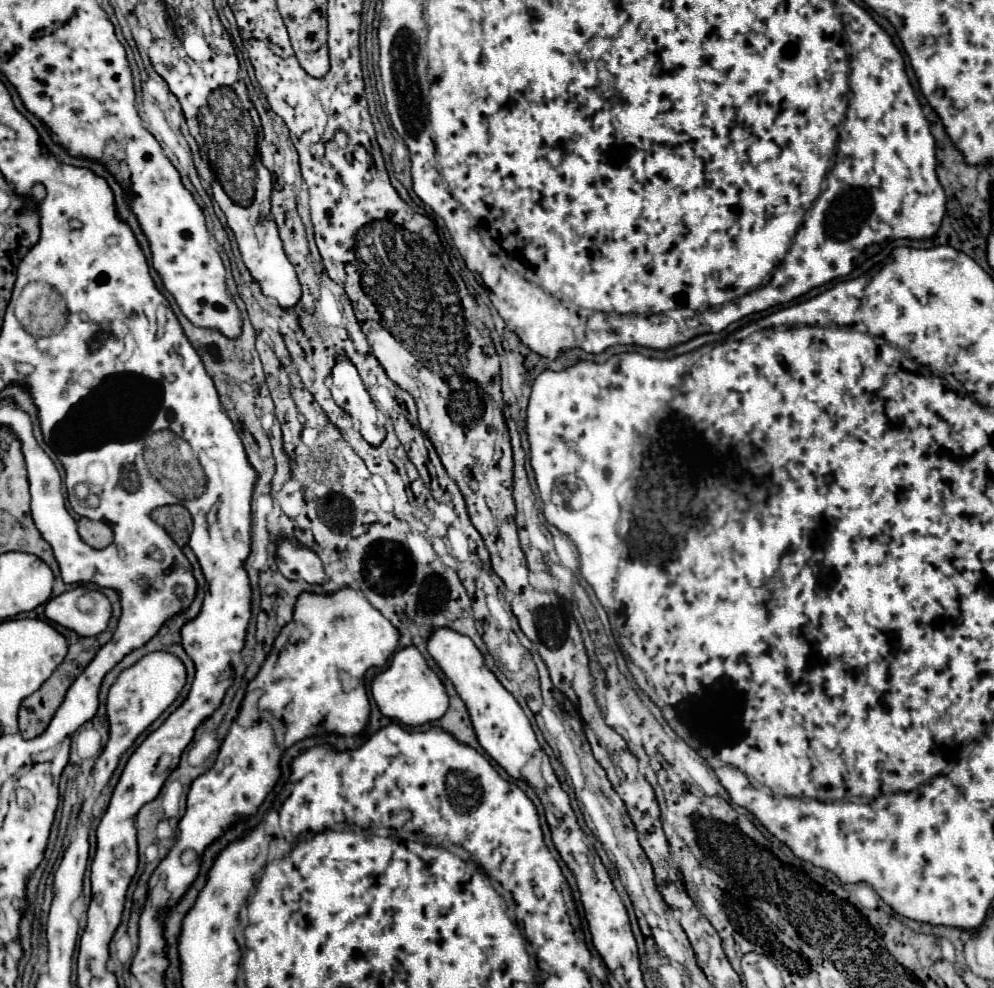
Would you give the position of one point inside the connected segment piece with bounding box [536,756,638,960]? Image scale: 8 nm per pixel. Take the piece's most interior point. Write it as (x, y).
(609, 924)

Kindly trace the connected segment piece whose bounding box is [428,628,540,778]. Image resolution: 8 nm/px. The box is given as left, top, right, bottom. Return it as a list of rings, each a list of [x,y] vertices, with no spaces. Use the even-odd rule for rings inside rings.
[[[434,628],[432,636],[428,638],[428,652],[444,670],[444,674],[452,680],[460,698],[468,706],[480,746],[512,778],[522,778],[522,768],[540,750],[540,744],[518,700],[498,682],[494,672],[486,668],[484,654],[476,648],[476,644],[468,636],[460,632],[452,632],[452,628]]]

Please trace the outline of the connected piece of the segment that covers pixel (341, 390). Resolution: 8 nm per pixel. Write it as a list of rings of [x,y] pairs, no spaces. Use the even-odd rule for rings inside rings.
[[[344,354],[336,356],[330,380],[330,392],[334,402],[360,424],[360,434],[366,438],[366,442],[378,446],[384,440],[386,430],[380,422],[376,406],[370,400],[368,390],[364,388],[356,372],[356,366]]]

